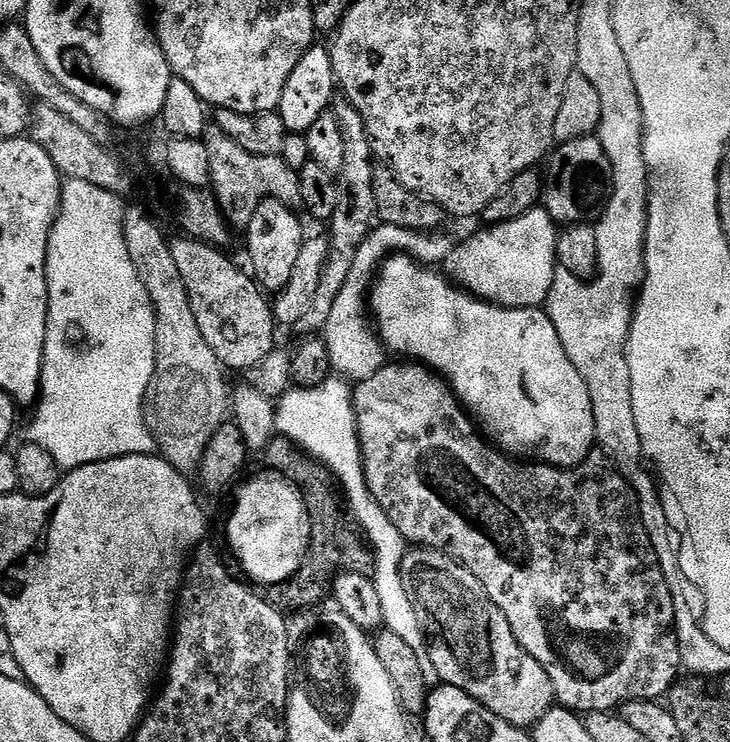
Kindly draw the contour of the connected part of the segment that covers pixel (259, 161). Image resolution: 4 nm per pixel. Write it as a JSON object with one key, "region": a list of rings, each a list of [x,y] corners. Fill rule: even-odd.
{"region":[[[209,126],[203,134],[203,142],[210,154],[211,191],[219,202],[224,215],[233,225],[246,226],[263,200],[291,201],[300,194],[300,173],[295,172],[280,156],[250,154],[242,150],[234,138],[215,126]]]}

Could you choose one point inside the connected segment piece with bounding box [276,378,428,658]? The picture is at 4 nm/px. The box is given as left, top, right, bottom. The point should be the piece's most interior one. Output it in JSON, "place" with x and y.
{"place":[321,421]}

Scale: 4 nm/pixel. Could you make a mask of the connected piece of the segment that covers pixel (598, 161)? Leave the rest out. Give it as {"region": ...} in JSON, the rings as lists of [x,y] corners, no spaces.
{"region":[[[591,135],[567,140],[551,153],[551,160],[548,176],[546,172],[542,204],[552,219],[560,226],[599,221],[606,205],[612,201],[612,163],[599,138]]]}

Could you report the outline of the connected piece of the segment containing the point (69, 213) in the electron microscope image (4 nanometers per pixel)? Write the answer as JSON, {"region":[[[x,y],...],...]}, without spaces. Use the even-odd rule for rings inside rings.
{"region":[[[69,179],[61,193],[60,217],[52,228],[52,243],[48,245],[48,338],[44,351],[44,363],[49,373],[56,372],[56,388],[45,391],[45,399],[35,409],[36,417],[28,428],[27,443],[42,446],[54,458],[62,470],[81,468],[94,462],[102,462],[119,456],[146,456],[157,451],[156,439],[152,436],[149,417],[146,415],[146,401],[150,396],[152,379],[156,373],[156,308],[130,258],[128,239],[124,236],[124,215],[126,204],[121,197],[110,190],[92,186],[90,182]]]}

